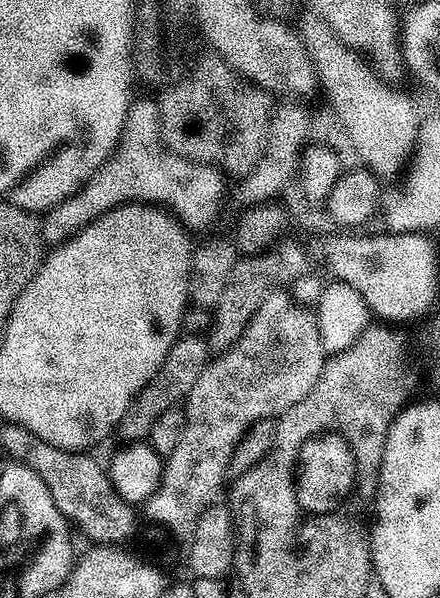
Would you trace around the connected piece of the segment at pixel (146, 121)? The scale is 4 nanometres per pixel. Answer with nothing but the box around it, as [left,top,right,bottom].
[40,97,226,247]

